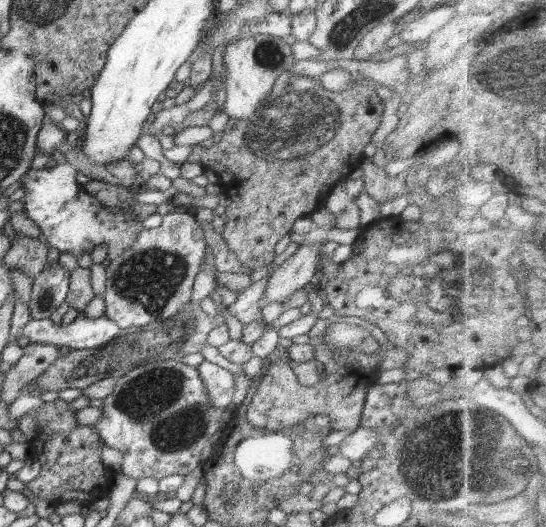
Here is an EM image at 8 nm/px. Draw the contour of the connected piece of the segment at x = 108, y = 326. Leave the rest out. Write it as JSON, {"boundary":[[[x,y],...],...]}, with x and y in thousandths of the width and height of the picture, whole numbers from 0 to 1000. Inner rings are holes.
{"boundary":[[[148,596],[121,617],[101,615],[92,603],[57,605],[42,619],[42,638],[55,651],[97,653],[119,664],[178,664],[179,658],[203,658],[211,641],[227,630],[207,607],[156,603]]]}

